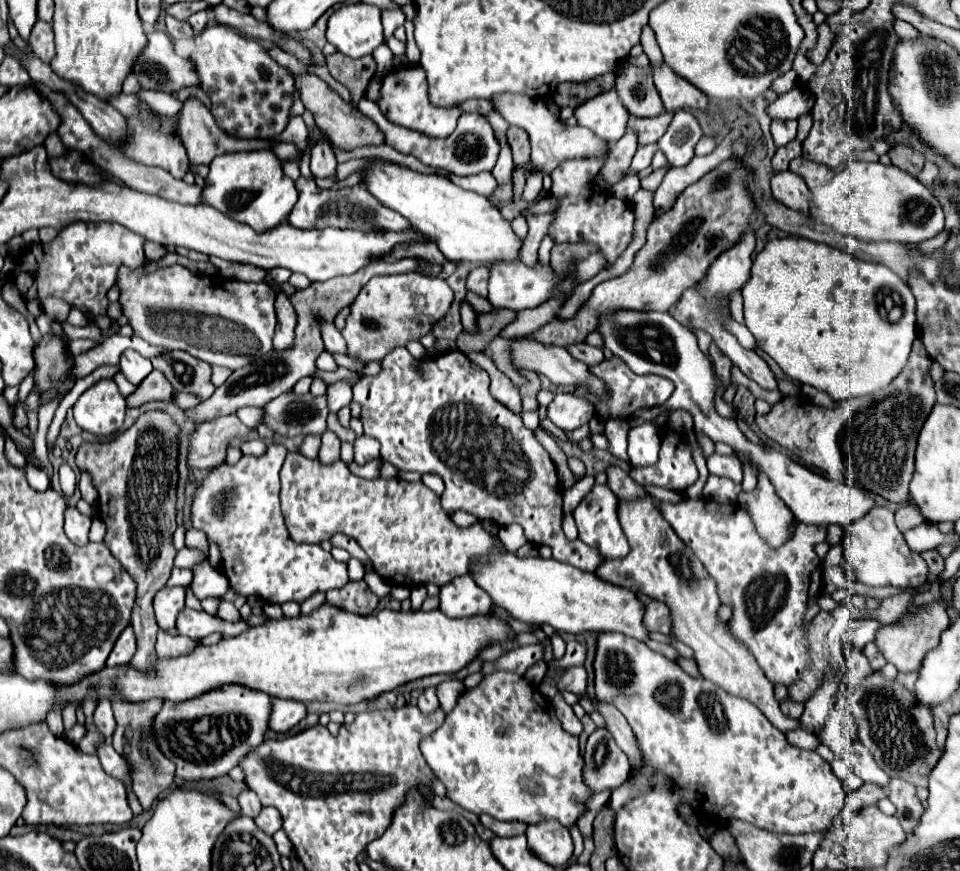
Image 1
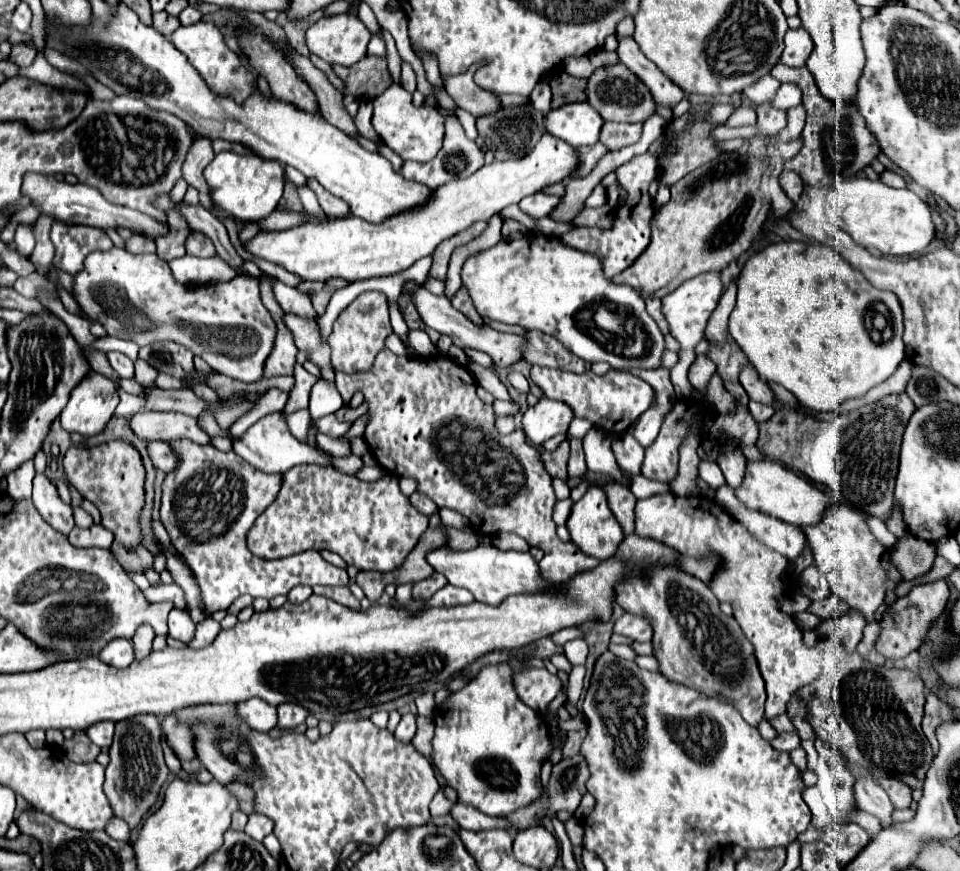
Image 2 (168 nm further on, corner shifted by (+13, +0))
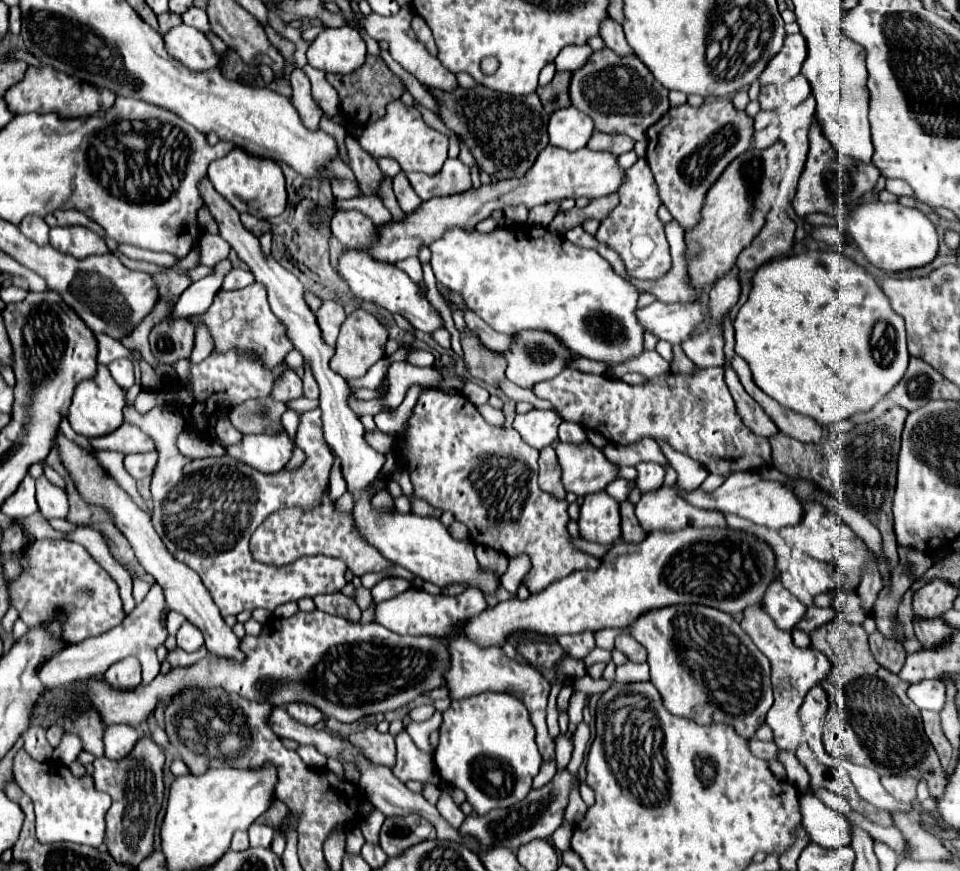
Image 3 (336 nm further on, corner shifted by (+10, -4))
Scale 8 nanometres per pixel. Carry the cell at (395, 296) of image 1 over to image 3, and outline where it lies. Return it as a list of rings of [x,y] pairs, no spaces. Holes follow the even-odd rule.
[[[356,309],[352,315],[346,317],[346,321],[340,327],[340,335],[336,341],[336,353],[330,359],[330,367],[346,379],[364,377],[366,371],[384,357],[386,341],[388,341],[388,329],[376,319],[376,315],[364,309]]]

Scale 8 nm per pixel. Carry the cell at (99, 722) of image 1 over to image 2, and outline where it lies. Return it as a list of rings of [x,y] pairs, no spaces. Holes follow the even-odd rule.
[[[101,721],[101,723],[91,725],[85,733],[87,733],[87,737],[89,737],[95,745],[99,745],[99,747],[111,747],[113,731],[115,731],[115,723],[111,723],[111,721]]]

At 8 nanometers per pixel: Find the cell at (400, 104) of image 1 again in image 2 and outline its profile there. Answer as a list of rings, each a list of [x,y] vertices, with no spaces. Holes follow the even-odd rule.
[[[393,83],[373,101],[373,127],[379,139],[403,161],[427,163],[439,153],[443,145],[445,117],[439,115],[439,111],[435,111],[433,107],[415,107],[411,101],[411,93],[407,93],[401,85]]]

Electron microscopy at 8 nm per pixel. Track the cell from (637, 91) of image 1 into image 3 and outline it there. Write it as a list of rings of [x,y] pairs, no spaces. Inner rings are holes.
[[[608,47],[592,53],[590,61],[582,69],[572,73],[570,99],[576,109],[594,119],[596,131],[622,133],[632,137],[634,141],[648,141],[648,127],[662,119],[662,115],[666,115],[666,111],[670,109],[668,89],[654,79],[646,65],[638,57],[618,57],[616,53],[610,53]]]

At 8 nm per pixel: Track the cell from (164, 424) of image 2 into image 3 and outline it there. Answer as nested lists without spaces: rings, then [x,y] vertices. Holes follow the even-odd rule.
[[[122,423],[116,431],[104,435],[104,437],[90,439],[90,443],[94,449],[108,449],[108,451],[124,453],[124,455],[156,449],[154,441],[144,431],[140,431],[136,425],[130,425],[130,423]]]

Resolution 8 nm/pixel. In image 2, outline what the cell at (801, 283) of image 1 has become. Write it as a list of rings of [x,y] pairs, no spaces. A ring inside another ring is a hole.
[[[779,241],[747,259],[737,279],[737,305],[729,317],[729,333],[743,349],[747,359],[765,381],[773,381],[791,391],[801,405],[815,411],[835,411],[843,401],[863,397],[871,387],[879,385],[905,359],[903,351],[903,317],[901,303],[891,291],[875,289],[863,273],[853,269],[835,249],[821,243]],[[873,303],[885,303],[893,319],[893,339],[889,343],[873,343],[863,317]]]

